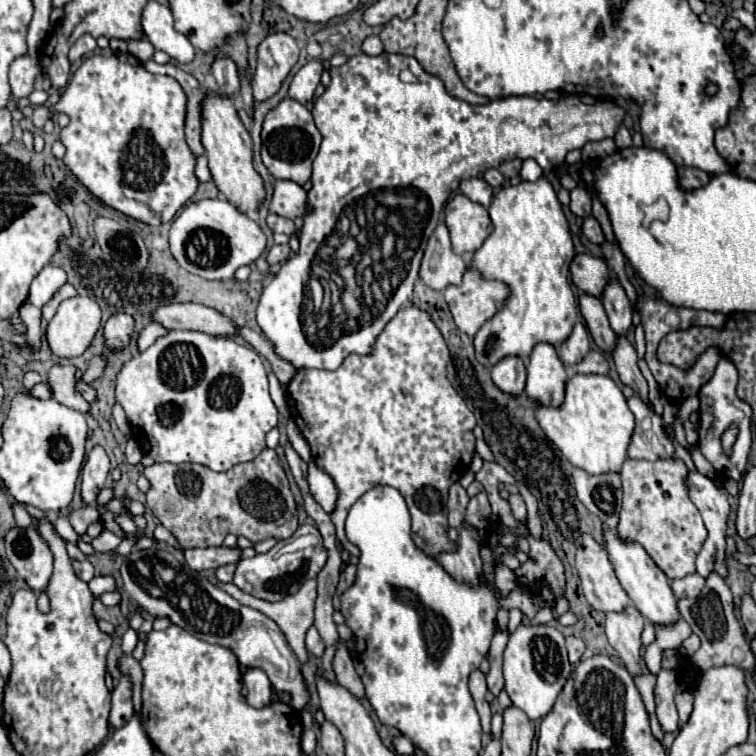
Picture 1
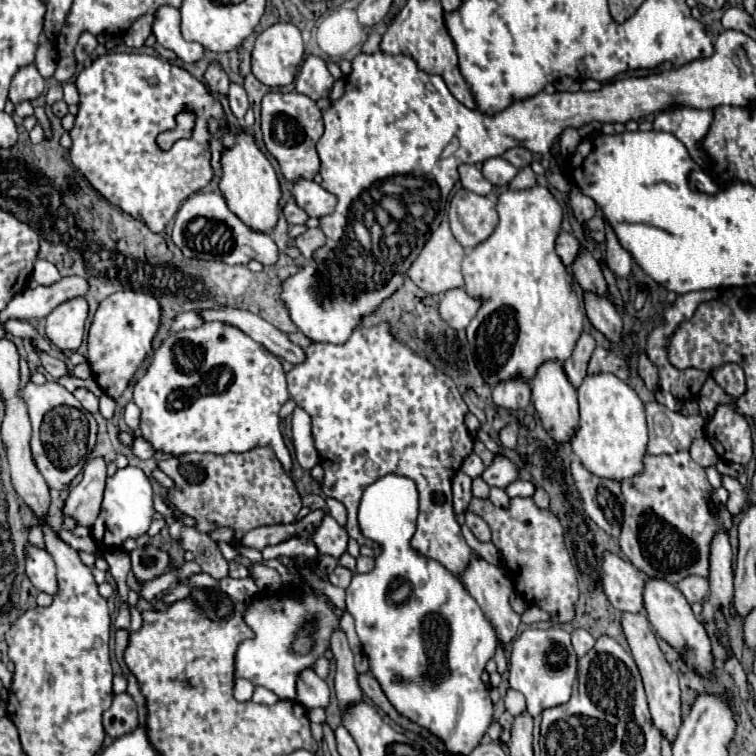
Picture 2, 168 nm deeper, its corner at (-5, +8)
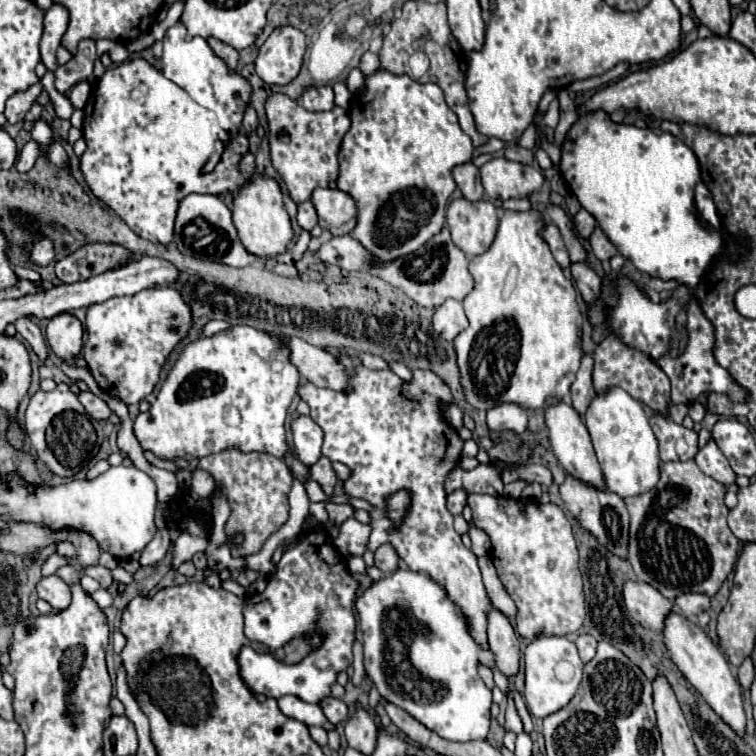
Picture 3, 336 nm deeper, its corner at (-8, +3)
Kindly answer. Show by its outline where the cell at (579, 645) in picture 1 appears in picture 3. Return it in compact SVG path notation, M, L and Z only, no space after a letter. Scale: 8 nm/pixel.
M581 634L577 640L577 650L579 650L579 656L583 662L589 662L593 656L595 656L595 648L597 648L597 640L591 638L589 634Z

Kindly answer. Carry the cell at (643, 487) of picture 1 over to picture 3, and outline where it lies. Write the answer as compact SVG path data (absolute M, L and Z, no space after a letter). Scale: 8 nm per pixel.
M687 460L687 462L663 462L661 478L655 488L639 496L625 498L627 510L631 514L627 560L631 562L637 578L657 588L667 600L675 600L675 596L683 592L703 592L707 596L713 596L733 570L739 550L739 540L727 526L729 508L725 506L723 496L725 486L705 476L695 464L695 460Z

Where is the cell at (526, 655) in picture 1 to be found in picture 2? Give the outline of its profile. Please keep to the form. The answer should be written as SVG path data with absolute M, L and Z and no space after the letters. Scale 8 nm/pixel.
M562 627L526 629L512 643L510 657L510 687L526 697L528 713L540 715L544 709L562 705L570 699L576 681L576 653L570 643L570 633Z

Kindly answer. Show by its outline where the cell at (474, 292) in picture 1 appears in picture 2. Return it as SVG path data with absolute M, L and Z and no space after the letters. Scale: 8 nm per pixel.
M452 289L444 293L440 301L440 317L444 317L444 321L452 329L466 329L480 303L480 299L472 299L464 289Z

